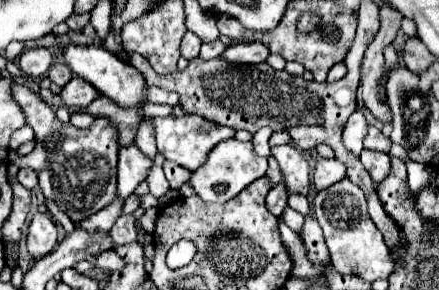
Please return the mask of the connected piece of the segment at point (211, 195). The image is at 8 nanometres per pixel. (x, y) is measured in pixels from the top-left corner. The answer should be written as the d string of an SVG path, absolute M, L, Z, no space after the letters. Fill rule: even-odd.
M227 139L217 143L209 153L207 153L207 161L195 169L191 173L189 185L193 187L193 191L207 203L225 203L229 199L233 199L239 191L243 191L249 183L253 183L255 179L259 179L261 175L265 175L267 171L267 159L259 157L253 151L251 141L241 143L237 139Z

